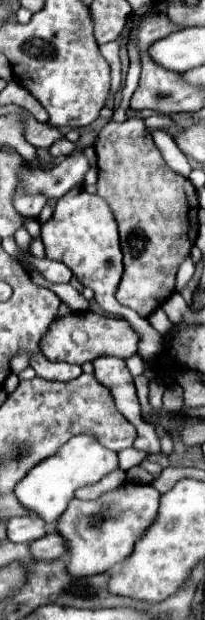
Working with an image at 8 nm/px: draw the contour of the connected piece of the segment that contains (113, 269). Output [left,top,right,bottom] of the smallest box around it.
[41,187,165,361]

